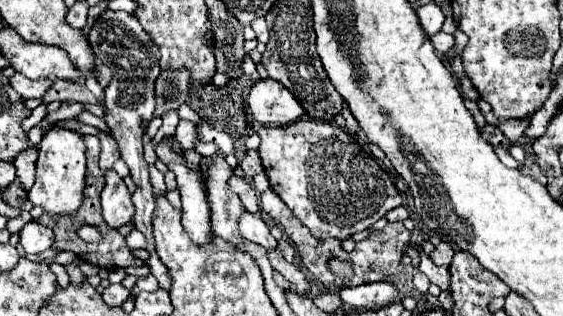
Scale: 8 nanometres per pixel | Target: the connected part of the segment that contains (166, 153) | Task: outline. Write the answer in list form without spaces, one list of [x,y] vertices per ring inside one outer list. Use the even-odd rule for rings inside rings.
[[[166,139],[154,145],[158,159],[176,175],[178,191],[182,199],[182,227],[196,245],[210,243],[212,223],[210,223],[210,203],[206,203],[206,187],[202,187],[200,167],[190,169],[184,159],[184,151],[174,151],[174,139]]]

